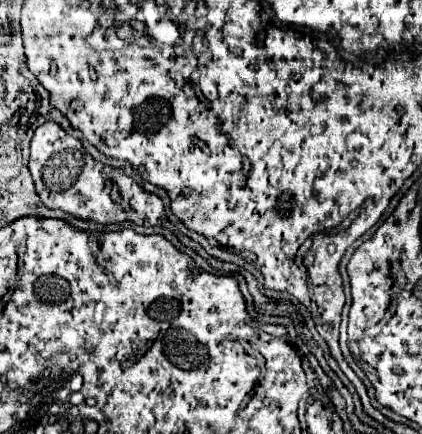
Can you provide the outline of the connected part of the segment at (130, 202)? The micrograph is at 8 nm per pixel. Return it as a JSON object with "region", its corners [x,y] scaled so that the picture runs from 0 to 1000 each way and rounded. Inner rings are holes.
{"region":[[[114,279],[81,302],[66,385],[85,426],[85,445],[114,482],[147,482],[180,505],[242,518],[313,509],[327,518],[389,518],[398,528],[417,528],[393,505],[379,454],[346,445],[289,394],[227,376],[204,348],[190,348],[190,339],[190,320],[161,311],[128,279]]]}

